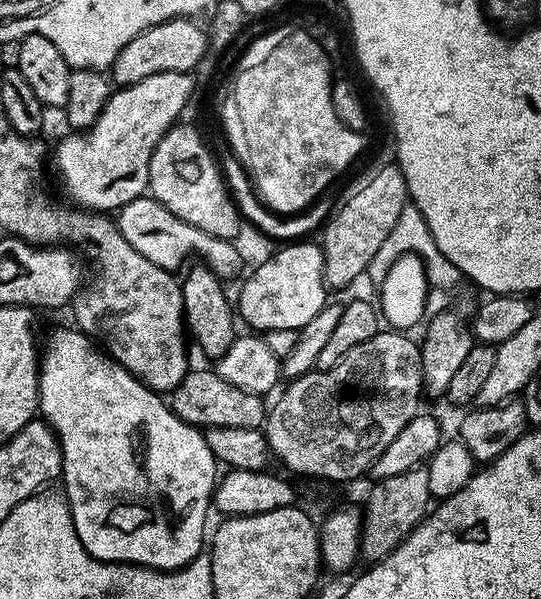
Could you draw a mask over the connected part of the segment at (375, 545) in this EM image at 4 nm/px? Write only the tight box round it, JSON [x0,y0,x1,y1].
[360,466,433,562]

